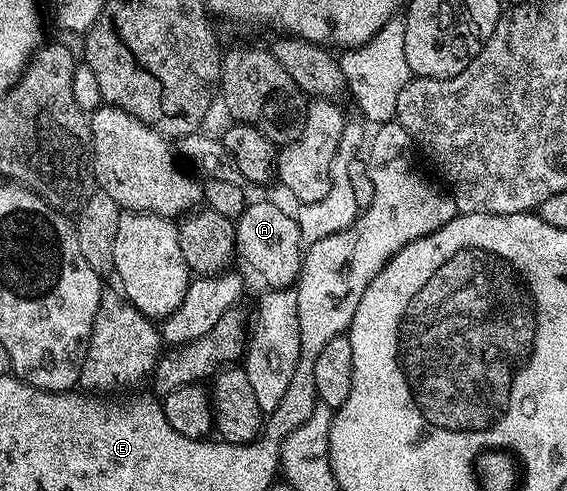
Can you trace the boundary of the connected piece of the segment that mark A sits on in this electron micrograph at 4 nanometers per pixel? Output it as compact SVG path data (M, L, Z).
M264 200L247 203L235 221L237 255L268 284L271 289L289 288L302 272L304 241L295 217L278 205Z

